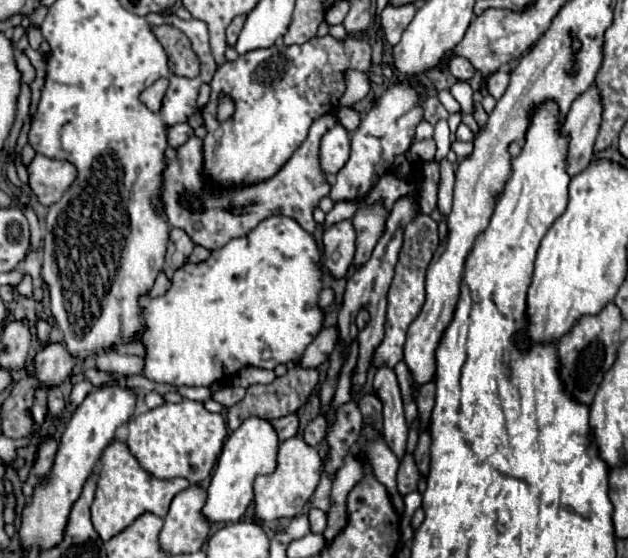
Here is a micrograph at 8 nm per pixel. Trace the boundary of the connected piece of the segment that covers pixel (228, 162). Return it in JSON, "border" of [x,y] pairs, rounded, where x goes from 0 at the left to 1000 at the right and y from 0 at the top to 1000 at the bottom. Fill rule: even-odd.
{"border":[[[527,63],[498,66],[492,77],[482,81],[460,81],[460,84],[428,84],[428,88],[406,88],[390,99],[381,99],[377,109],[358,109],[349,116],[336,152],[333,185],[320,195],[323,228],[330,242],[323,249],[323,317],[326,328],[352,332],[358,339],[384,339],[416,324],[432,321],[457,285],[479,263],[489,249],[492,228],[502,213],[518,203],[527,203],[527,188],[540,188],[543,170],[549,167],[549,127],[568,124],[584,127],[591,116],[591,81],[584,77],[584,63],[575,70],[549,70],[537,73]],[[352,170],[365,170],[374,177],[374,206],[355,220],[342,213],[346,181]]]}

